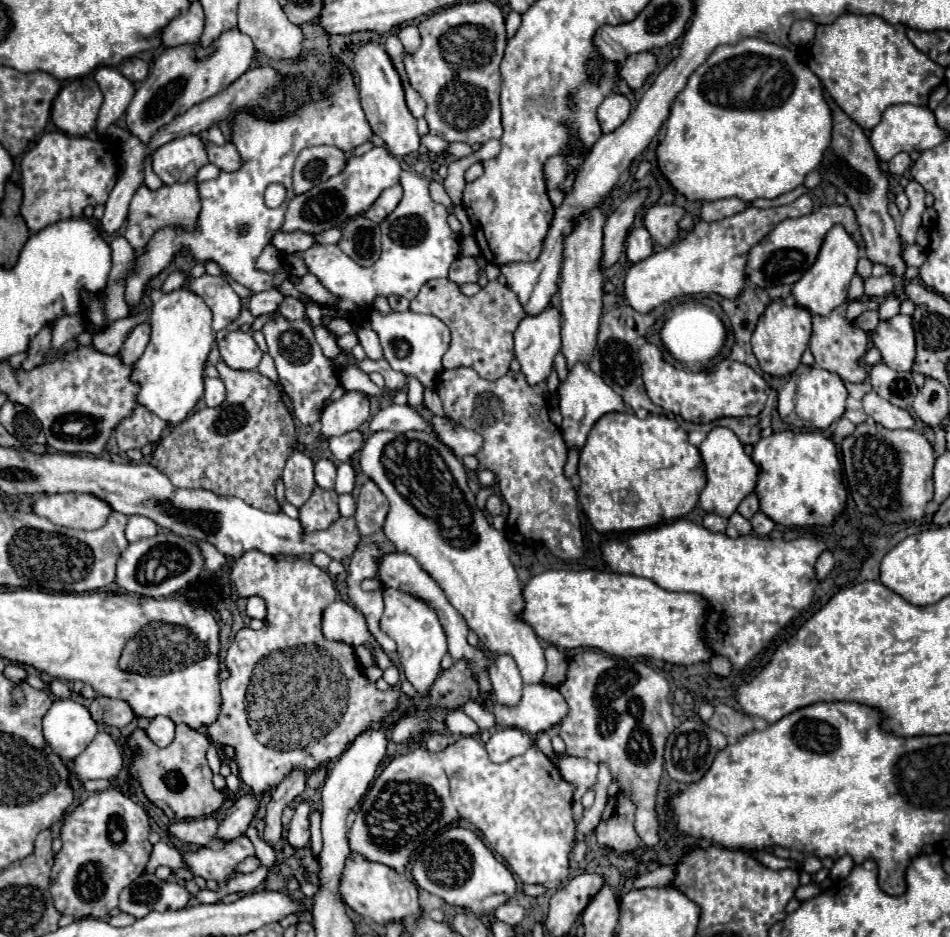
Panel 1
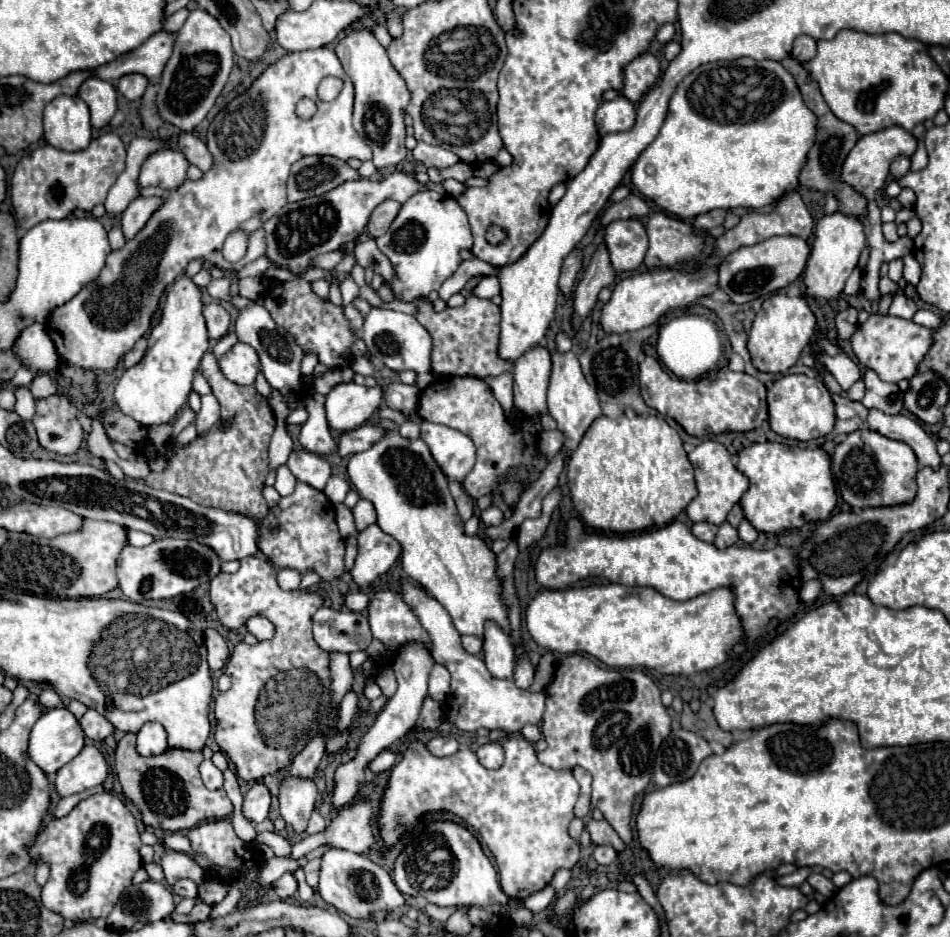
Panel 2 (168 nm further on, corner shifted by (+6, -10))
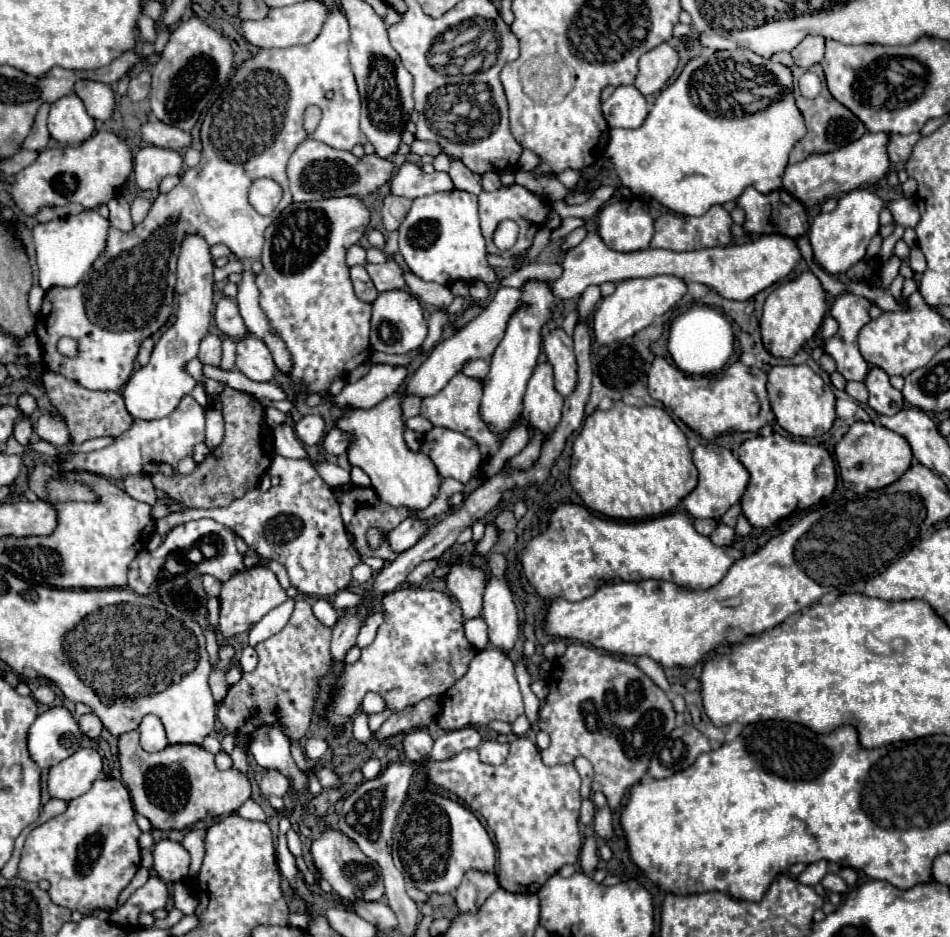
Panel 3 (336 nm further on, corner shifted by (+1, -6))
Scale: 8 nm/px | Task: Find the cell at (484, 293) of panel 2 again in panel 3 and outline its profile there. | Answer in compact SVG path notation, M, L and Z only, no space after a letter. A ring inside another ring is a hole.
M531 262L523 268L519 268L515 274L511 274L509 278L503 278L501 284L503 286L511 286L511 288L521 288L523 284L531 282L531 280L545 280L545 278L559 278L561 274L561 266L559 264L541 264L541 262Z

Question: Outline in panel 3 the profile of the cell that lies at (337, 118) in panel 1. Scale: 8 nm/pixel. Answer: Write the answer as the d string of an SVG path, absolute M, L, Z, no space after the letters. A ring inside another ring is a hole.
M329 12L319 36L311 44L259 50L235 70L227 88L213 102L213 106L203 118L201 162L193 168L187 168L181 174L181 182L171 192L159 194L147 218L141 224L137 224L131 232L121 232L111 226L105 250L99 254L99 258L93 262L93 268L83 276L83 280L77 286L73 288L53 286L45 292L45 300L35 324L35 334L43 346L43 366L47 370L57 372L69 380L75 380L77 384L89 390L121 390L129 380L129 376L133 374L139 344L145 338L159 332L171 316L175 296L175 264L183 234L195 232L203 236L211 246L225 244L233 250L233 254L239 260L259 258L265 228L281 214L283 208L287 208L293 202L285 166L295 146L299 146L299 142L303 142L303 138L309 136L303 128L303 114L307 106L317 104L323 110L323 118L317 130L311 134L311 138L337 150L351 150L355 144L367 142L365 134L359 128L361 98L349 66L347 42L349 42L347 18L343 18L341 12ZM327 90L335 92L333 100L325 98ZM255 178L271 178L279 182L283 188L279 208L271 216L257 214L247 200L249 186ZM63 336L75 338L79 342L79 354L75 358L61 356L57 352L57 342Z

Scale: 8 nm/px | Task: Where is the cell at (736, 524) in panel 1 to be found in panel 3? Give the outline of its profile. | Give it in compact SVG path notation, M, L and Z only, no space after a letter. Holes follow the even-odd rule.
M723 522L711 532L711 542L715 544L715 546L729 546L731 542L733 542L733 538L735 538L735 530L733 528L729 528L729 526L725 526Z

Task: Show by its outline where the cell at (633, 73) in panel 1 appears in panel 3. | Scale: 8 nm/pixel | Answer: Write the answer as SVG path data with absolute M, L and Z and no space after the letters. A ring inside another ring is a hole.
M669 44L657 46L655 50L643 54L643 58L639 60L639 74L635 80L637 90L645 96L659 92L675 74L677 64L679 64L679 54Z

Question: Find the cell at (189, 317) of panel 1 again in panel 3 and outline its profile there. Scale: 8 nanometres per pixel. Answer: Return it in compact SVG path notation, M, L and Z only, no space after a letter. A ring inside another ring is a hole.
M185 234L181 240L181 252L177 262L177 298L179 298L179 312L177 322L163 332L151 360L147 366L141 366L133 372L129 382L125 384L121 396L125 400L127 412L139 420L155 420L169 416L179 400L195 388L195 380L185 372L185 366L191 358L199 352L199 342L203 336L209 334L211 322L211 308L213 308L213 258L209 244L199 234Z

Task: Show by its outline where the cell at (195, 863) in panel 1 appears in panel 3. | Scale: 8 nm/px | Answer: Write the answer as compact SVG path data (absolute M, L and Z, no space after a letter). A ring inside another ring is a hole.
M171 840L153 846L153 868L163 882L181 882L189 874L189 852Z

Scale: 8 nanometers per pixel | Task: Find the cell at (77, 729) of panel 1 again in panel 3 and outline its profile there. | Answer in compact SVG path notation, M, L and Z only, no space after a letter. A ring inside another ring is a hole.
M57 706L37 716L29 728L27 746L37 766L49 770L51 766L75 754L81 746L79 740L81 734L73 714L67 708Z

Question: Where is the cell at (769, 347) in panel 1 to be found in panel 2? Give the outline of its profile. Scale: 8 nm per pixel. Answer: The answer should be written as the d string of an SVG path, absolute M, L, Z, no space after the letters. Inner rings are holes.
M784 294L770 296L768 300L764 300L762 308L758 310L748 336L748 350L754 368L768 374L788 372L798 362L802 350L810 344L814 330L816 330L816 318L804 296L796 296L796 298Z

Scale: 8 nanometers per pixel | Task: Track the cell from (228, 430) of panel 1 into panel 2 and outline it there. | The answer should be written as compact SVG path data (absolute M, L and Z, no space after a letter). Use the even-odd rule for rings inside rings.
M206 352L200 368L212 386L212 394L220 402L222 416L210 432L204 432L190 444L178 448L168 458L166 468L162 472L150 472L144 482L148 486L186 496L202 506L232 510L256 520L264 520L270 510L262 490L270 472L268 446L276 428L274 414L268 406L268 400L258 394L254 386L238 386L226 380L214 354Z

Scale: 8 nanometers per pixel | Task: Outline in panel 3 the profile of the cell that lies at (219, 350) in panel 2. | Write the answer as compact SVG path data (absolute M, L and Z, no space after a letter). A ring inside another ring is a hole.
M231 338L223 340L223 356L221 356L221 370L235 370L235 342Z

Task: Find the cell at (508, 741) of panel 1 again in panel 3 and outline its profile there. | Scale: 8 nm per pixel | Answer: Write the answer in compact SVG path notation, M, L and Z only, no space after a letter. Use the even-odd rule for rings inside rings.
M485 740L481 742L481 746L477 748L479 750L479 756L485 764L503 764L507 754L509 754L509 744L501 744L497 740Z

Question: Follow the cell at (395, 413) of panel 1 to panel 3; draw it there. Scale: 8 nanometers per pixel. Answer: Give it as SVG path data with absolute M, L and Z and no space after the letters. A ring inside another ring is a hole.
M333 428L327 432L327 436L323 438L323 450L327 454L333 454L333 456L339 456L347 450L351 442L351 436L349 434L343 434L339 428Z

